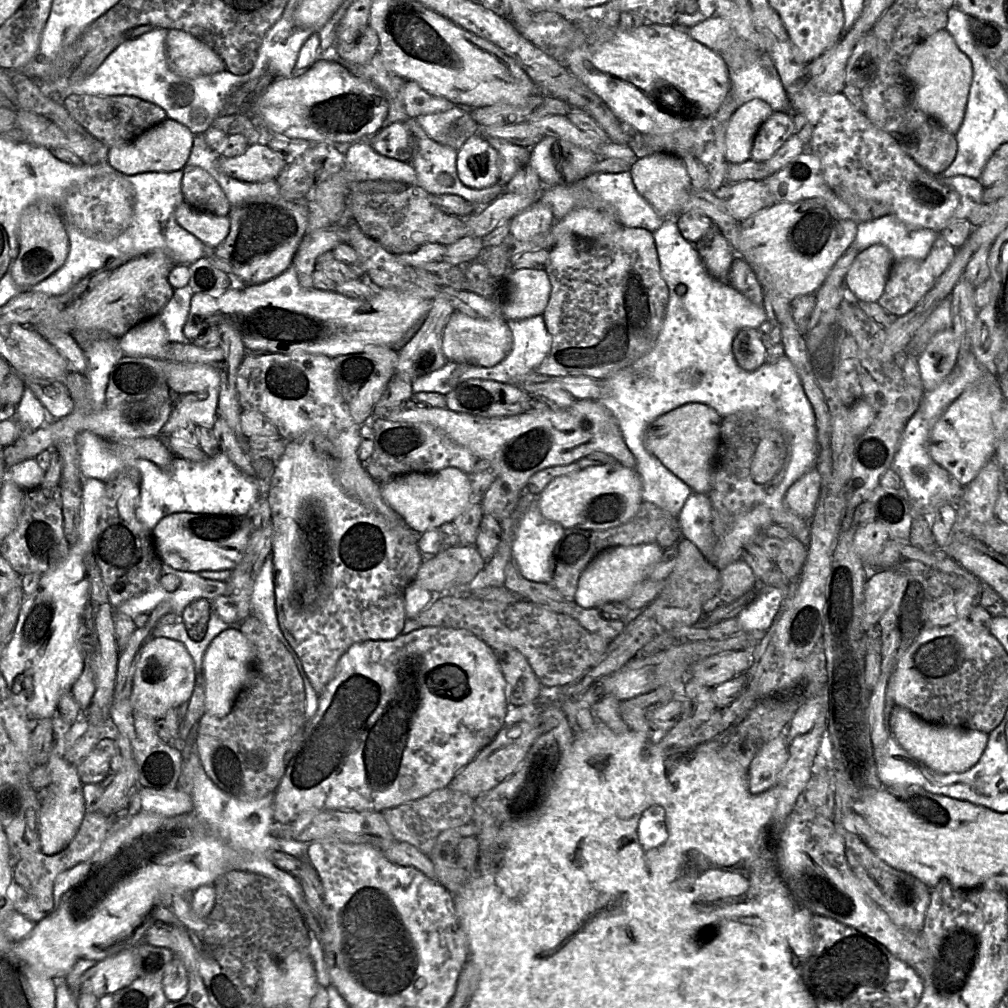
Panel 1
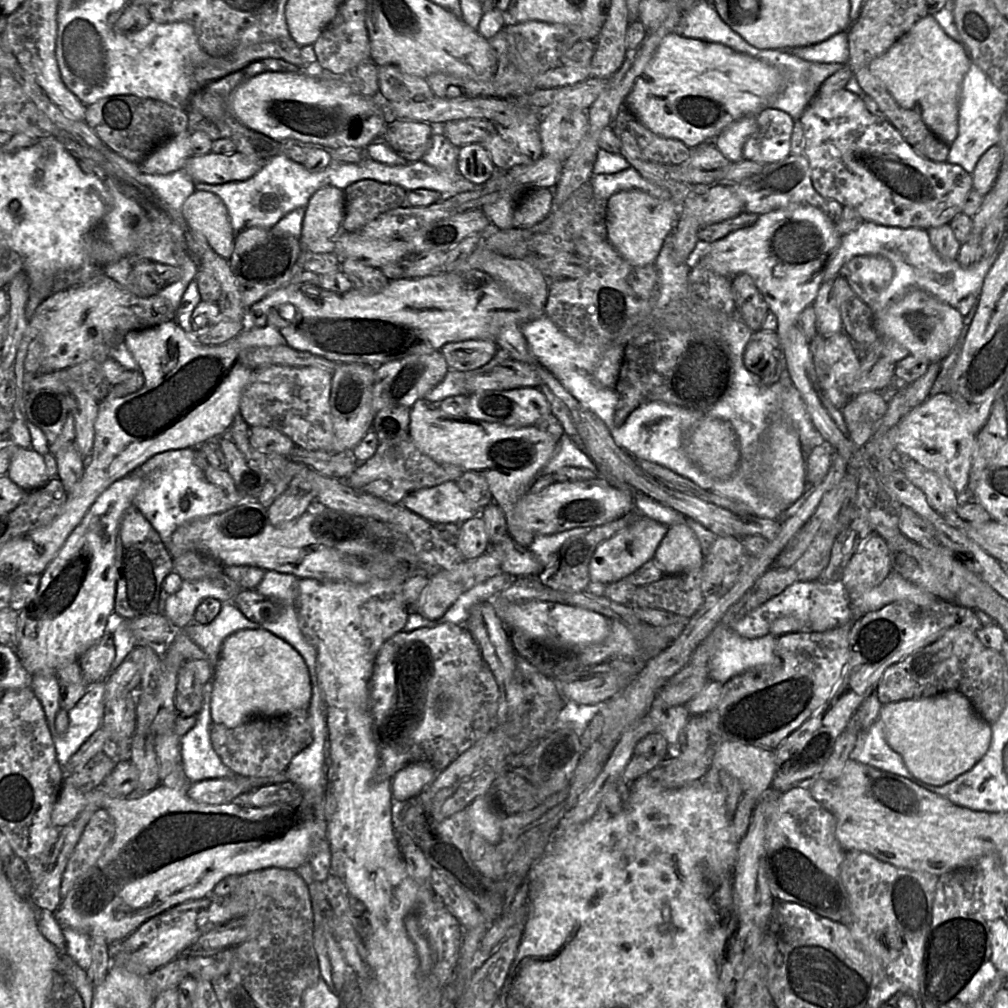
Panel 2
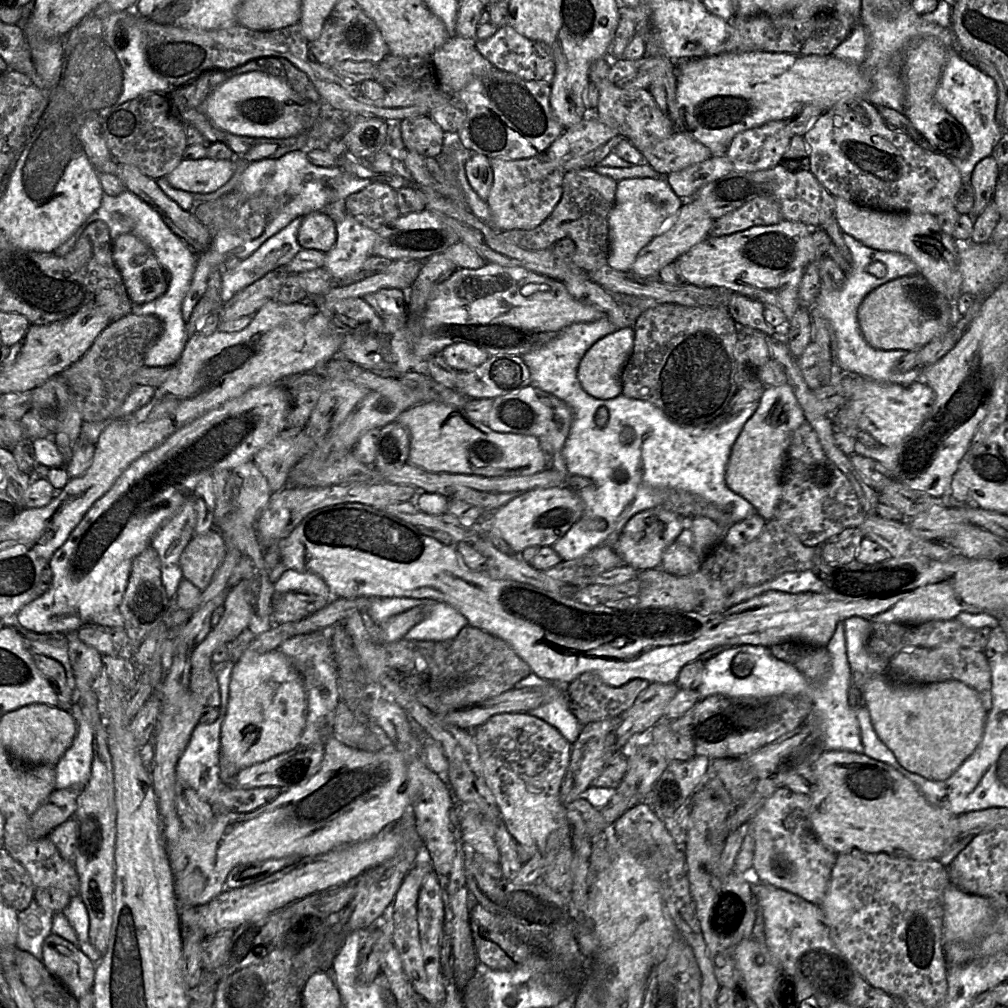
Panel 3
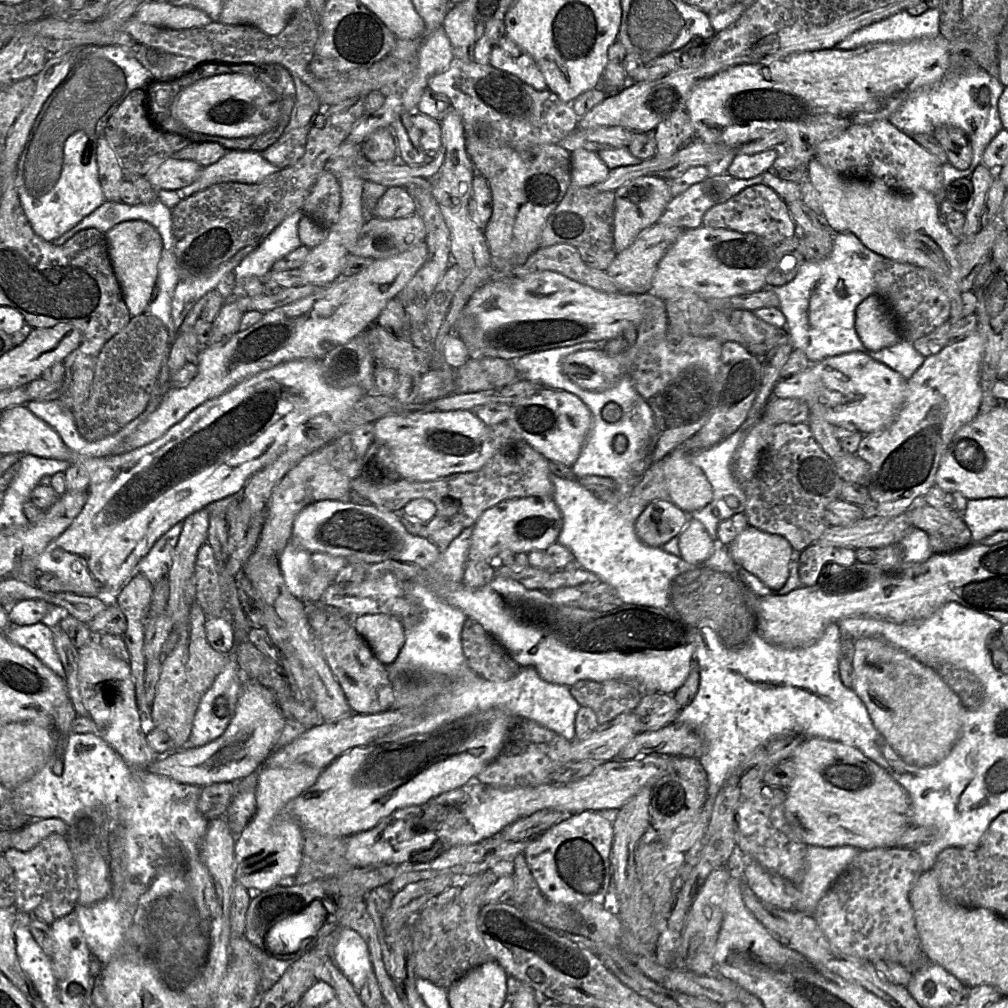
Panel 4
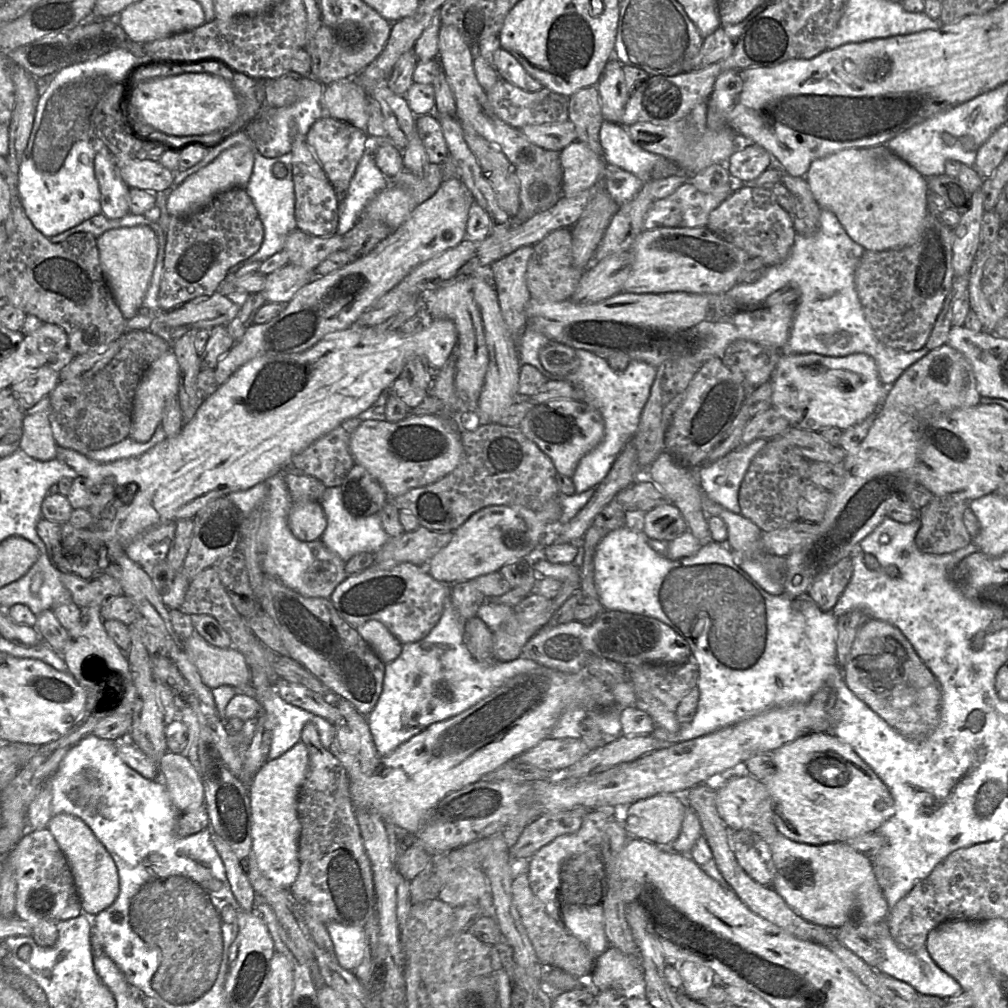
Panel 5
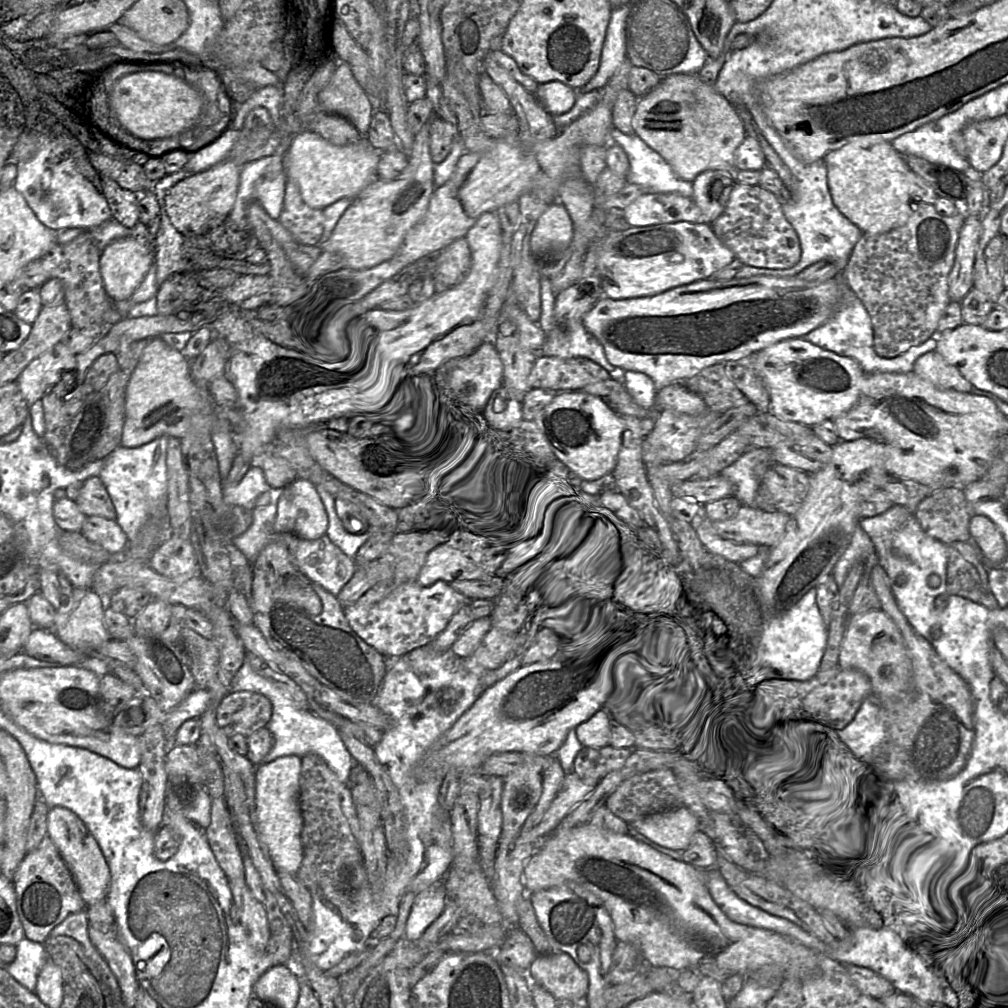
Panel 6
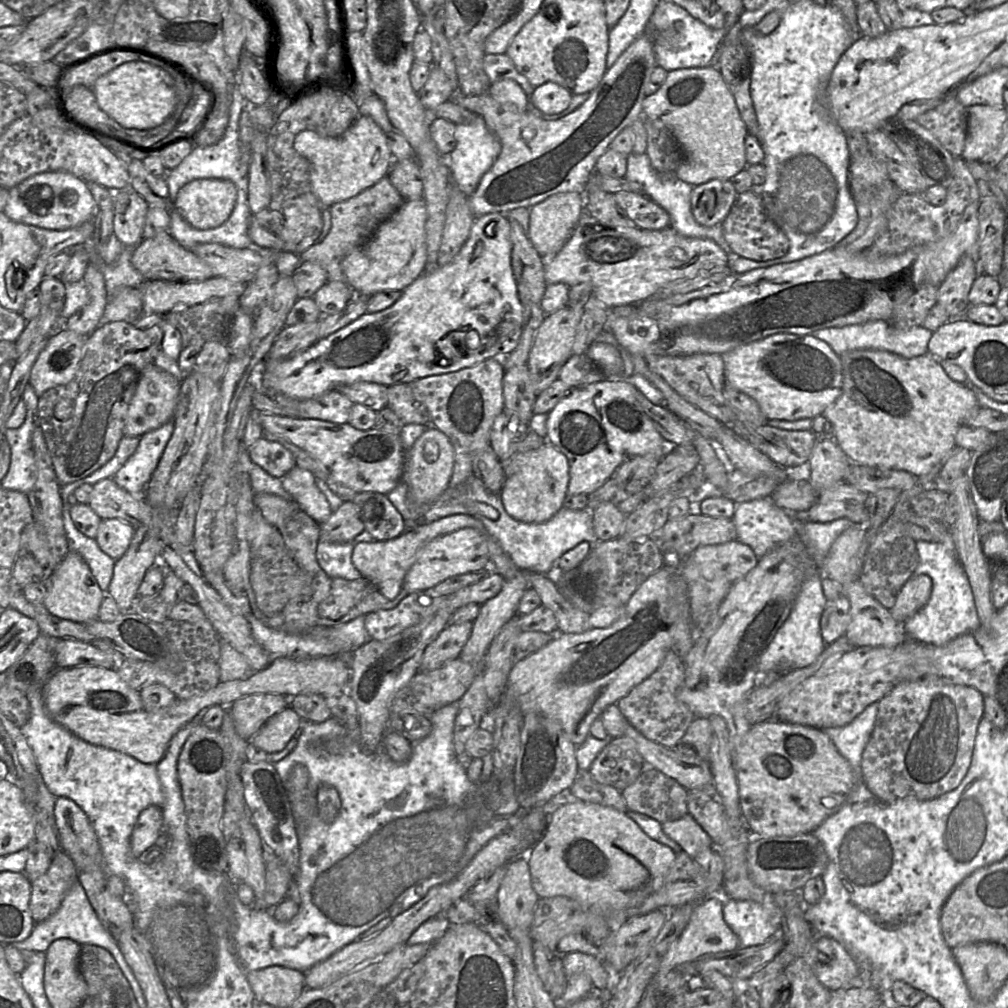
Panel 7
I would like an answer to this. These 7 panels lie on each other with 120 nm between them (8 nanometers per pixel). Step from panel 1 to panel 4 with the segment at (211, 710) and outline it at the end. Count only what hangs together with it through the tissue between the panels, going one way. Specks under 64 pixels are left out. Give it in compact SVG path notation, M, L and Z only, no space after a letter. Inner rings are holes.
M243 679L234 714L220 738L200 747L168 752L166 756L151 763L146 770L199 787L237 782L255 772L274 751L286 720L269 688L256 680Z

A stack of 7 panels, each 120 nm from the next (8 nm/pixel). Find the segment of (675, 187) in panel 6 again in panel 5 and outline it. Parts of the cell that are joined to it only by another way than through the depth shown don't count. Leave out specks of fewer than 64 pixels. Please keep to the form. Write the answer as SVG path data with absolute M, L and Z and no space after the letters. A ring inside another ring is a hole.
M604 121L600 129L603 159L607 166L615 166L637 176L646 182L660 155L653 154L635 144L628 134L628 128Z

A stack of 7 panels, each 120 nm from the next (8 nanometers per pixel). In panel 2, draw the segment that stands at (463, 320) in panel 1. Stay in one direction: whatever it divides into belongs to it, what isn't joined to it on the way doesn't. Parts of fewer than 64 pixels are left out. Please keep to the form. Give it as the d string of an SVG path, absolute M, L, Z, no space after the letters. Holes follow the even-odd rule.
M468 339L443 345L443 354L448 368L471 371L487 364L495 355L497 343L494 339Z

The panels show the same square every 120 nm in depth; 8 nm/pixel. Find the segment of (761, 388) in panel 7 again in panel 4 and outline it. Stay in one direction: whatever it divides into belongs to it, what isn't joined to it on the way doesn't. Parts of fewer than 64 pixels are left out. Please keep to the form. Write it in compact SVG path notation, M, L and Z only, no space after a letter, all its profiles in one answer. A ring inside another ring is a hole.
M858 351L812 362L807 369L780 379L773 387L775 398L803 400L808 404L811 414L820 414L822 418L836 426L852 424L863 434L878 432L889 425L905 402L906 393L907 380L905 378L885 364Z

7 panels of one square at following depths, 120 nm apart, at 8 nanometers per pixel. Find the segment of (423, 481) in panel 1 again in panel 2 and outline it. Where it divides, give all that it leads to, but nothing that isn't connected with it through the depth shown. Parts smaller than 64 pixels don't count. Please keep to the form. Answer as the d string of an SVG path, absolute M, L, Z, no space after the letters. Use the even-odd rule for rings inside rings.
M456 481L409 493L401 504L432 524L460 524L477 513Z

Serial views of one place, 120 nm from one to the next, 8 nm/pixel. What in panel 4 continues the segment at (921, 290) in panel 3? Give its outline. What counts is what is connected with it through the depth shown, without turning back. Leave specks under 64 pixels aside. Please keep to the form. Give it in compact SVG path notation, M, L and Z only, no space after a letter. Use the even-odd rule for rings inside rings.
M878 293L869 295L857 306L855 330L864 346L872 351L879 351L903 340L888 304Z

